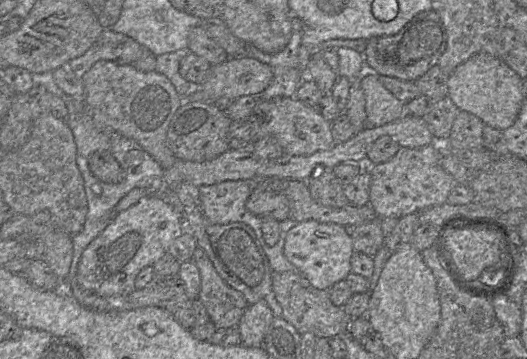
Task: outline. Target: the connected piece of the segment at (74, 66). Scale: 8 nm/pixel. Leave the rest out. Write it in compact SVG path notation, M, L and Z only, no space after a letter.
M104 29L92 46L81 56L69 61L66 67L77 77L82 78L98 61L133 65L146 52L146 49L133 38L112 29Z

